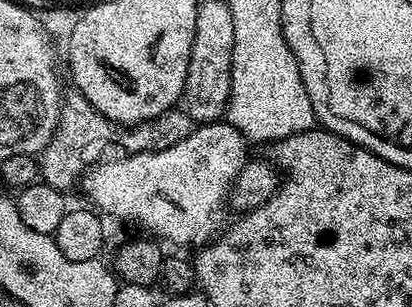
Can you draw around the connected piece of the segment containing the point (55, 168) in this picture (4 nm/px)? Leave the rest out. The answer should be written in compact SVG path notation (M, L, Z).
M68 89L63 92L60 100L60 120L52 139L44 146L39 174L43 182L49 183L54 189L65 193L71 192L72 186L81 182L82 176L89 167L101 162L109 154L108 151L116 142L120 142L121 152L133 155L143 151L170 149L170 145L178 145L178 141L186 141L186 137L194 129L188 112L183 109L164 111L145 123L135 124L121 129L111 123L80 91Z

